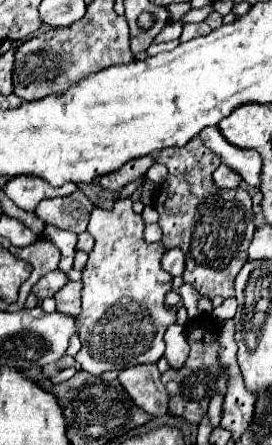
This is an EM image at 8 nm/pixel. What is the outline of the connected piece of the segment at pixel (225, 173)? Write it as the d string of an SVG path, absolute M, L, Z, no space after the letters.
M219 165L217 171L213 173L213 179L219 187L225 187L225 189L233 189L233 187L239 187L239 183L243 181L233 169L229 169L227 165Z

